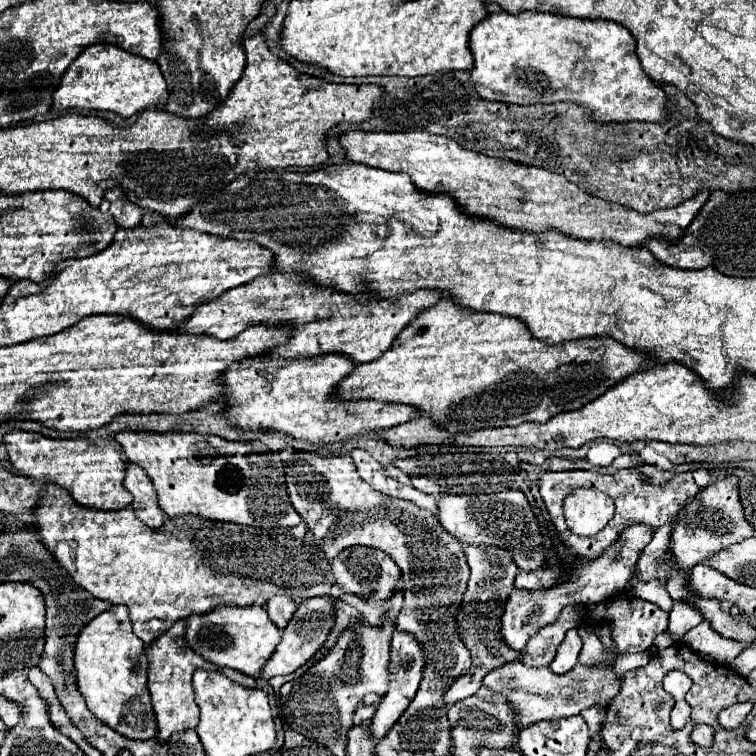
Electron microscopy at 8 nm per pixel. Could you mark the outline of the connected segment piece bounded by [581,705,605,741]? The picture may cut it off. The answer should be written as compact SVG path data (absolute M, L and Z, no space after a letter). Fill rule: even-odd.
M595 705L595 707L589 707L589 709L581 711L581 717L587 721L589 731L591 731L591 737L593 737L595 741L599 741L599 739L597 739L597 735L599 735L599 727L601 727L599 719L605 717L605 709L599 707L599 705Z

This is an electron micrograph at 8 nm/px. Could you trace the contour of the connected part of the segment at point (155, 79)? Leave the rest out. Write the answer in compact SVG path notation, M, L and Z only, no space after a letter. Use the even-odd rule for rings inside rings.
M95 43L87 47L65 71L53 97L53 109L99 109L113 111L127 119L143 109L163 107L167 97L167 83L155 61L131 55L109 43Z

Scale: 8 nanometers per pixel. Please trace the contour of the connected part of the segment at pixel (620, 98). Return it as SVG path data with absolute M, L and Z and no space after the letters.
M501 11L501 13L489 15L487 19L483 19L481 23L475 25L475 29L471 31L469 45L471 45L473 59L475 59L475 65L473 65L473 71L471 71L471 79L475 83L477 93L483 95L483 99L505 101L505 103L515 103L515 105L559 103L559 101L577 103L577 105L589 109L591 111L591 119L599 121L599 123L629 123L629 121L649 121L649 123L655 121L655 123L663 123L663 119L667 119L667 97L665 97L663 89L643 73L643 69L639 65L639 59L637 59L637 53L635 53L635 39L633 39L633 35L623 25L619 25L615 21L603 21L603 19L589 21L589 19L563 17L563 15L553 15L553 13L519 13L519 15L511 15L507 11Z

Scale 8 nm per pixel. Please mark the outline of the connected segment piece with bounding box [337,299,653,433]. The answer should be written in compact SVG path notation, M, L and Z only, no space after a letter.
M441 299L437 305L433 305L431 309L423 311L413 323L409 323L403 333L395 339L395 343L391 345L389 351L385 351L385 355L381 355L375 361L357 365L349 377L345 377L339 383L337 395L343 399L377 399L377 401L387 401L387 403L405 403L405 405L413 405L421 411L425 411L431 419L435 419L441 427L445 427L449 433L459 433L459 431L469 431L469 429L481 429L481 427L505 427L505 425L519 425L525 421L535 421L535 423L543 423L547 419L551 419L557 413L563 411L571 411L571 409L581 409L583 405L587 405L589 401L597 399L599 395L603 395L607 389L615 387L619 381L623 381L627 375L647 367L645 363L651 361L653 357L645 351L637 351L631 347L623 347L623 343L611 339L609 335L597 335L591 339L573 339L567 343L557 343L557 345L547 345L541 339L535 339L531 335L531 331L527 331L527 325L521 319L511 319L509 315L491 315L491 313L479 313L479 311L463 311L463 307L455 307L455 303L447 303L447 299Z

